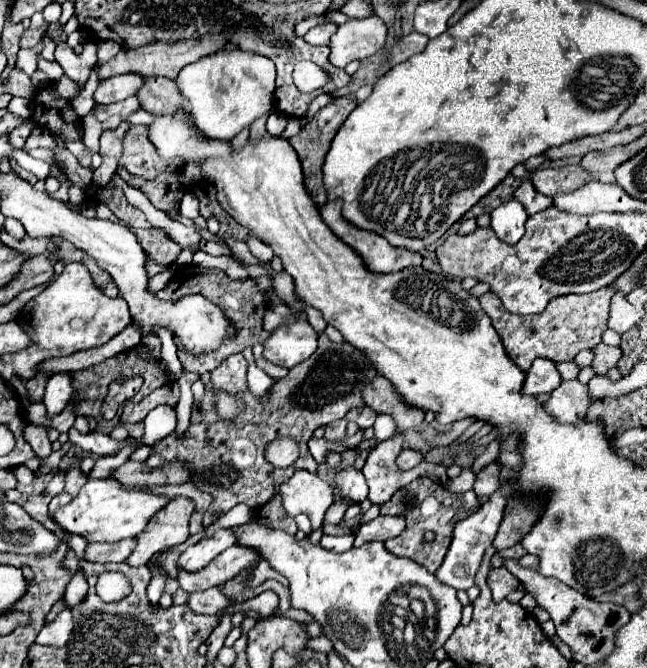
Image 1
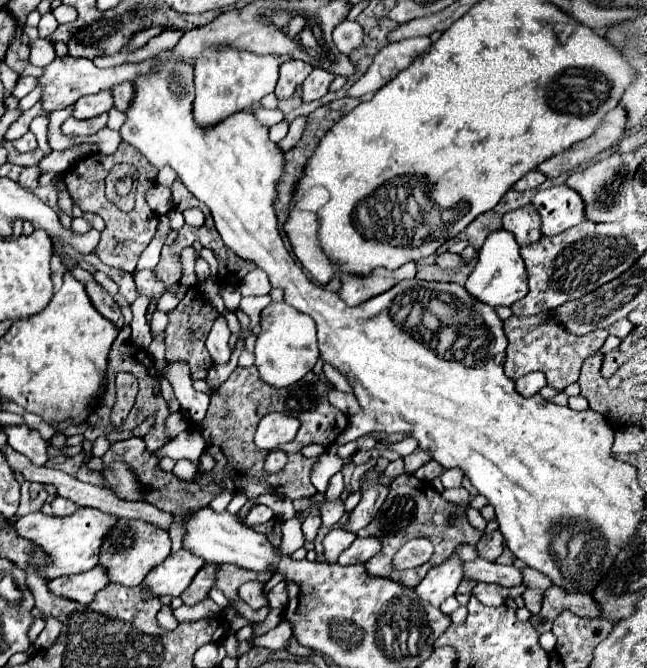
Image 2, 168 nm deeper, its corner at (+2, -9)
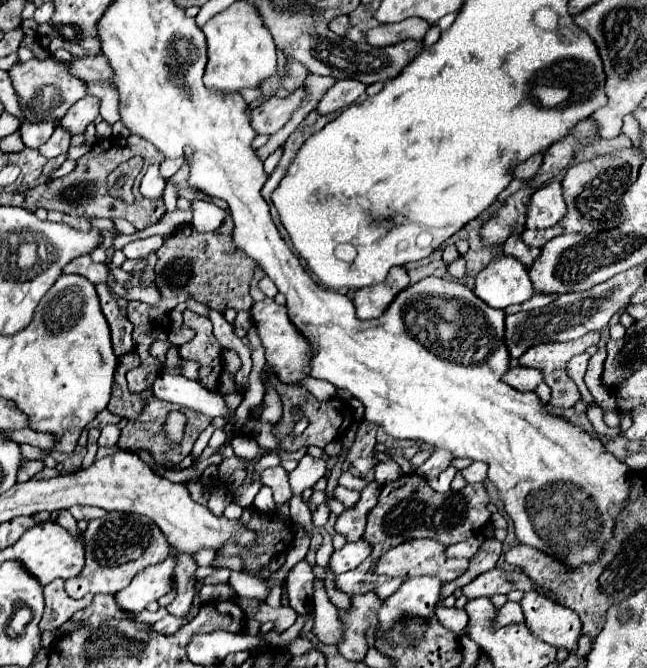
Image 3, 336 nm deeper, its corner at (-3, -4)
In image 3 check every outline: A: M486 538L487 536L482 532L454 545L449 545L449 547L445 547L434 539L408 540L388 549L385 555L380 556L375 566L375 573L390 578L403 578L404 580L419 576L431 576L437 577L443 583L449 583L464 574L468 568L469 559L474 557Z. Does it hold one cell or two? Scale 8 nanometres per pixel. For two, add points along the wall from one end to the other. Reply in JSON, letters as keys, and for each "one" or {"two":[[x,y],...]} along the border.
{"A":{"two":[[447,547],[445,549],[447,556],[452,558],[464,557],[468,560]]}}

